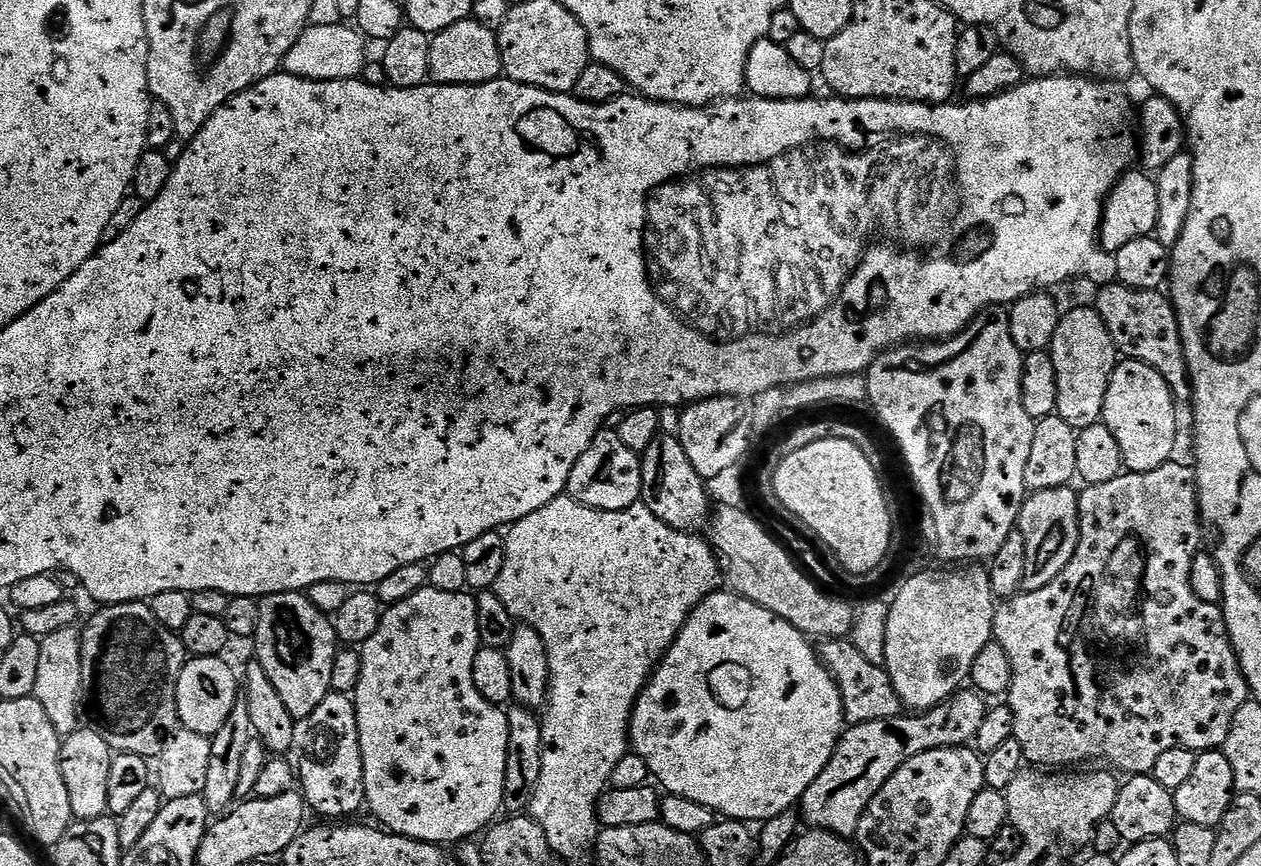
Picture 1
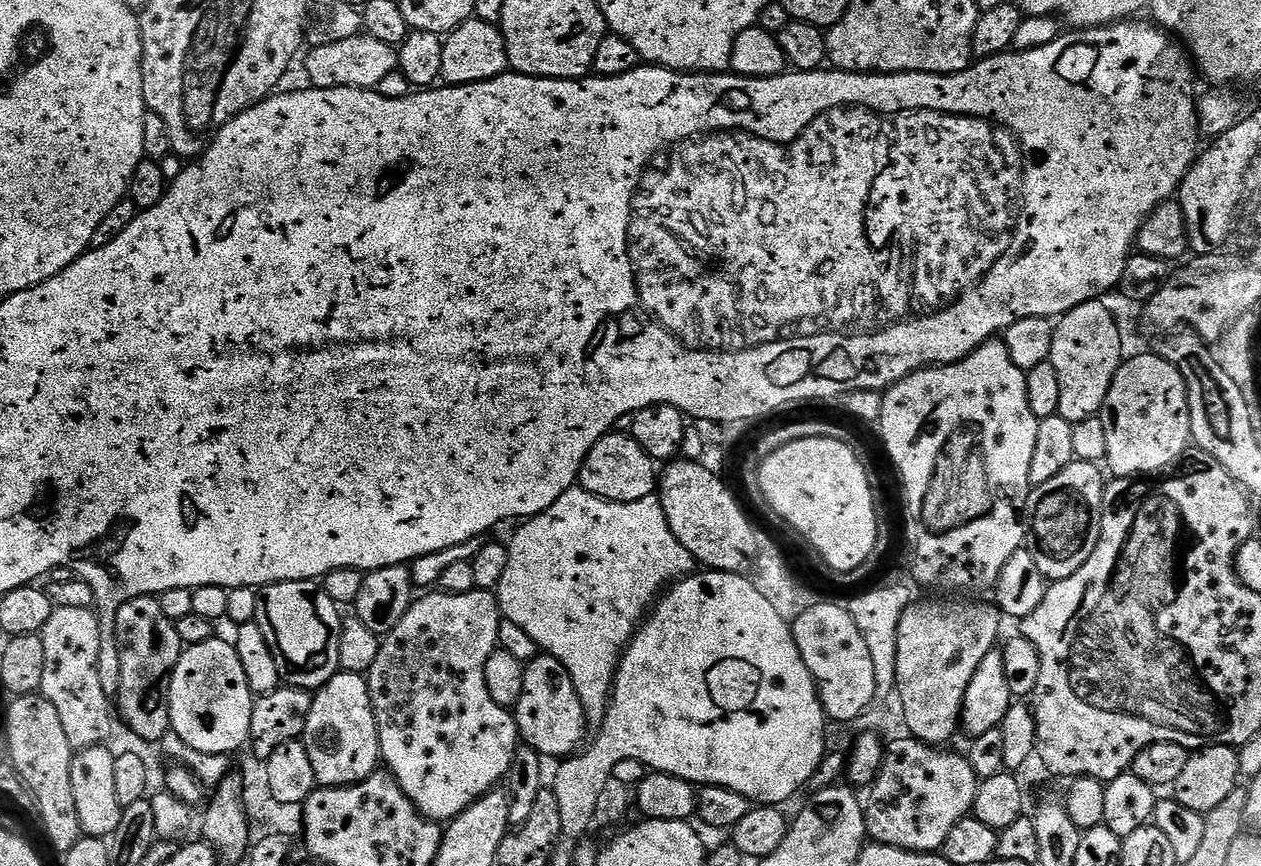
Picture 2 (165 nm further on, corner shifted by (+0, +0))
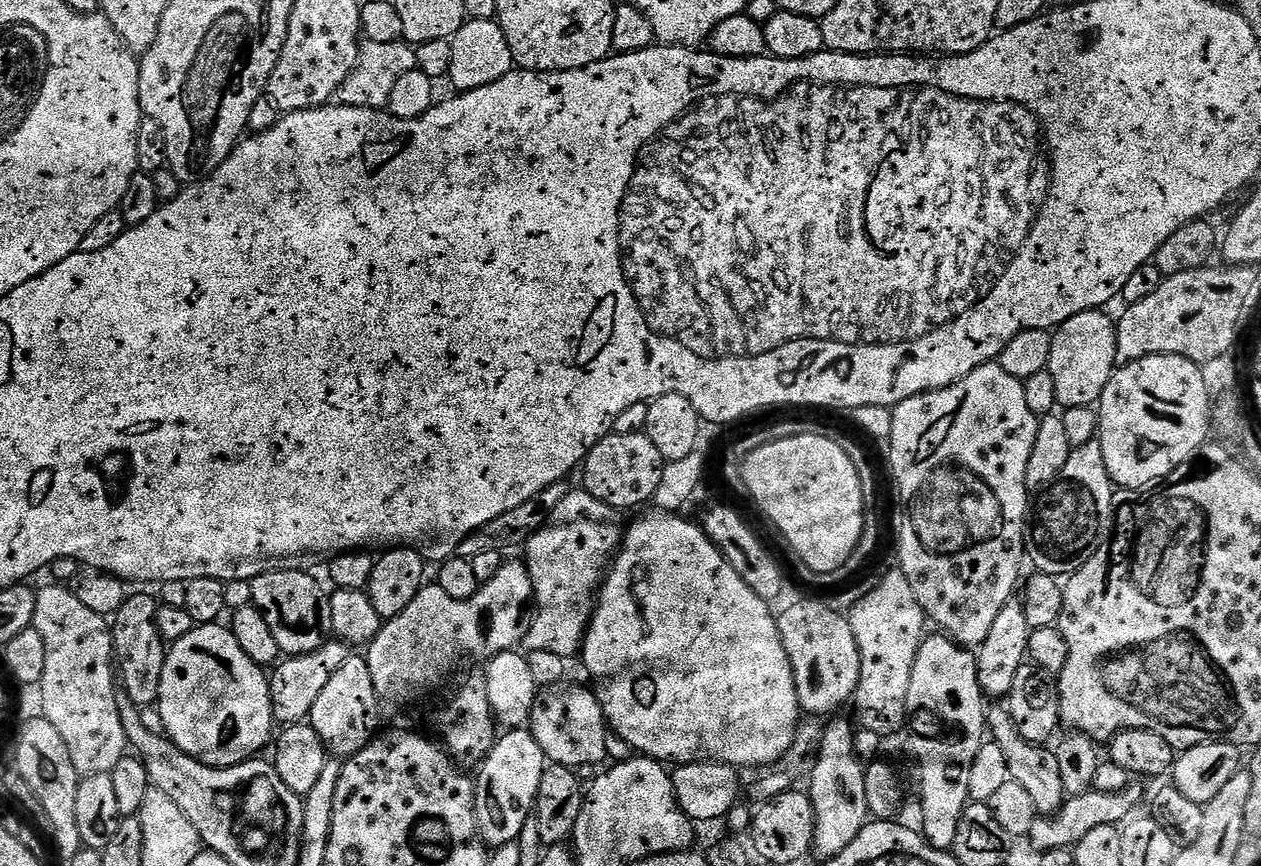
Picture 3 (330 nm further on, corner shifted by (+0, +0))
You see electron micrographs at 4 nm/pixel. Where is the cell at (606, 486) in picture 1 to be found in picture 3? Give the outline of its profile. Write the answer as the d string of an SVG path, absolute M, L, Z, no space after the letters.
M612 432L603 436L593 448L588 450L584 458L582 473L584 472L583 491L589 492L598 502L606 506L623 510L636 508L653 499L662 482L662 470L665 466L662 454L658 454L654 442L643 432L634 434L618 434Z

